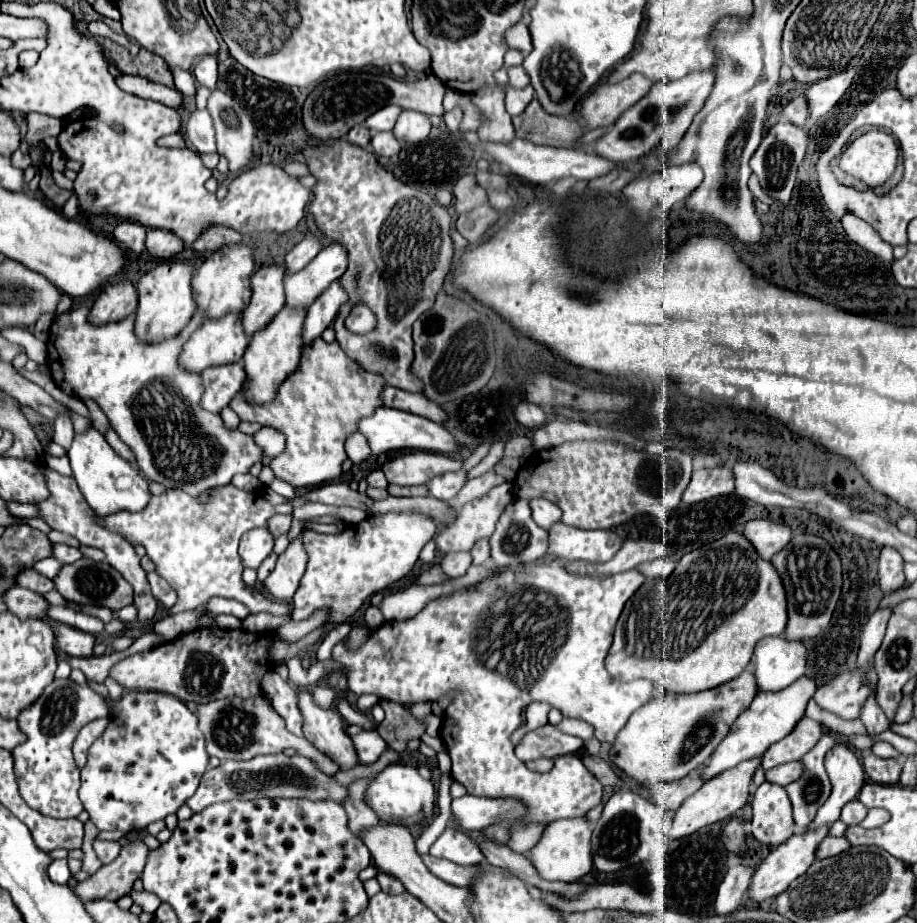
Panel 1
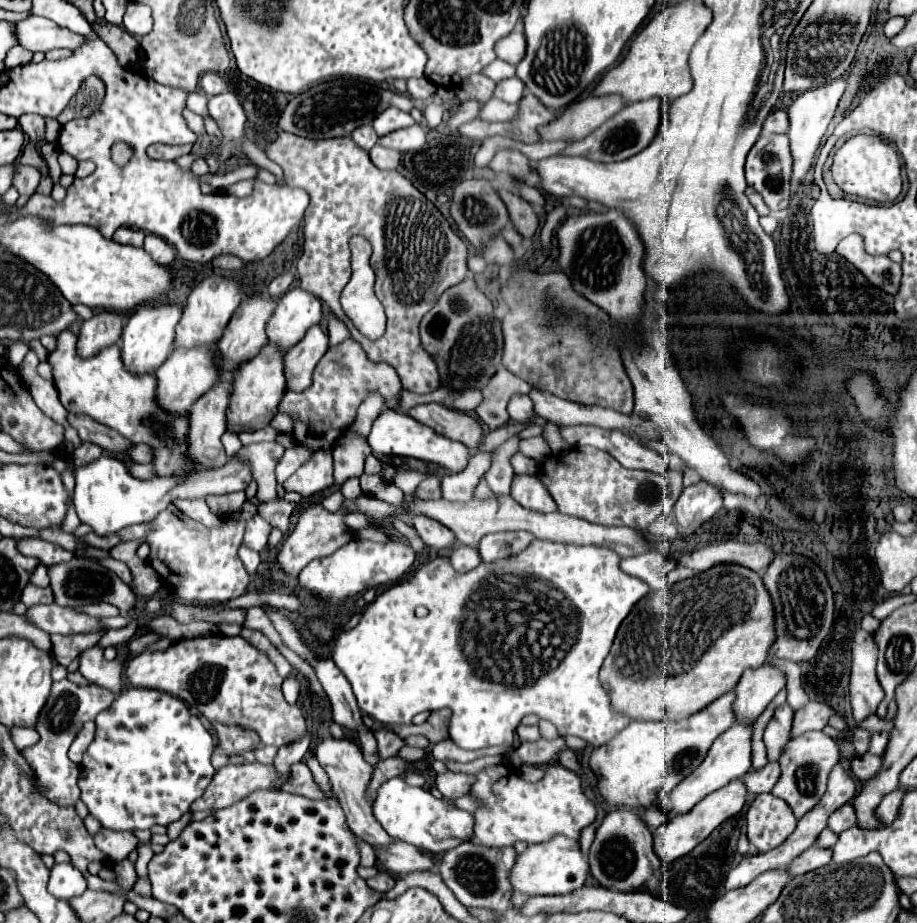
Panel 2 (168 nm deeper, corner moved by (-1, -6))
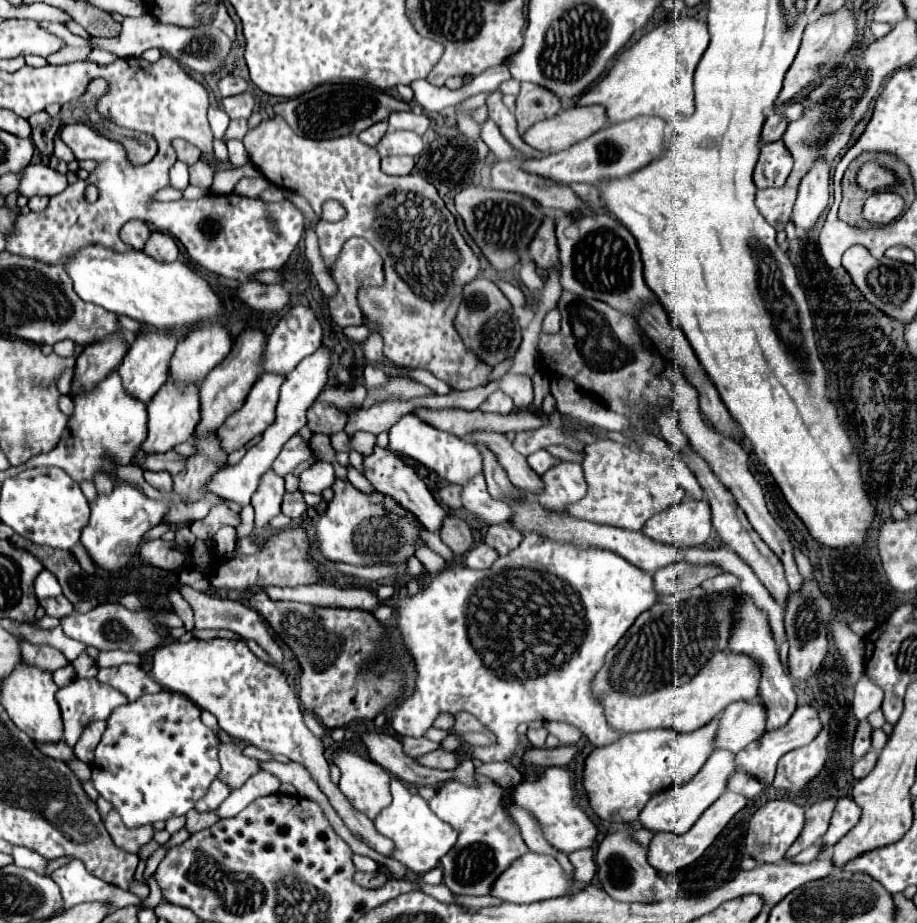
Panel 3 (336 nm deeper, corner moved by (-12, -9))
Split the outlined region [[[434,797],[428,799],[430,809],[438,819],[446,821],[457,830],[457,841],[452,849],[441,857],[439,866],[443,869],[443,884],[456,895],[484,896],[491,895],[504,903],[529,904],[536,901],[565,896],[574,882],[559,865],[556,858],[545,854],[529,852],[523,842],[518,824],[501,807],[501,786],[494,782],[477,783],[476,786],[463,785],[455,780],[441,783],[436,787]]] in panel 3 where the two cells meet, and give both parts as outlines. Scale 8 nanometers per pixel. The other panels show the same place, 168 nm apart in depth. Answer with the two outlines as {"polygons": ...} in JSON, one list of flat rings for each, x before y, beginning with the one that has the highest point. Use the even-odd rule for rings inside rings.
{"polygons":[[[451,780,438,785,436,791,434,797,428,799,430,809,458,833,452,849,439,860,443,869,442,882,456,895,487,896,497,877,513,861,529,852,518,824,501,807,504,790,494,782,468,786]],[[528,852,513,861,504,873,492,883,489,895,504,903,529,904,536,901,565,896,572,886,574,878,568,877,556,858,545,854]]]}

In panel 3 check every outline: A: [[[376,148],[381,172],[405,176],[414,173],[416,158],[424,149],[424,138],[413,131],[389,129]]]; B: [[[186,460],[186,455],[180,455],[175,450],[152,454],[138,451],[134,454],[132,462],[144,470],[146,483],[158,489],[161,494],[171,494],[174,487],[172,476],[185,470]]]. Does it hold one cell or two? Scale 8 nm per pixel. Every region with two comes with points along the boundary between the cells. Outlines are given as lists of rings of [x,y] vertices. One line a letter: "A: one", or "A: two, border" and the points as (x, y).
A: two, border (380, 158), (388, 155), (412, 155), (415, 158)
B: two, border (144, 470), (165, 470), (171, 476)

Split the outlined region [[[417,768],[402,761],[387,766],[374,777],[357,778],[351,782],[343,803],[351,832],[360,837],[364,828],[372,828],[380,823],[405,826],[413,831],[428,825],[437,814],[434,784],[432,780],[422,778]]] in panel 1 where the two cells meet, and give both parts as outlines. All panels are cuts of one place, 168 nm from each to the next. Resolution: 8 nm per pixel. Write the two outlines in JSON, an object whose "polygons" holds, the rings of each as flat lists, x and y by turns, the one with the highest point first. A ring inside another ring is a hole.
{"polygons":[[[405,761,394,763,374,776,366,791,366,804,375,811,380,823,398,825,421,830,436,816,436,799,432,780,426,780,418,774,418,766,406,764]],[[374,777,357,778,347,787,347,797,343,803,348,816,348,825,353,834,360,837,364,828,380,824,377,814,366,804,366,791]]]}

